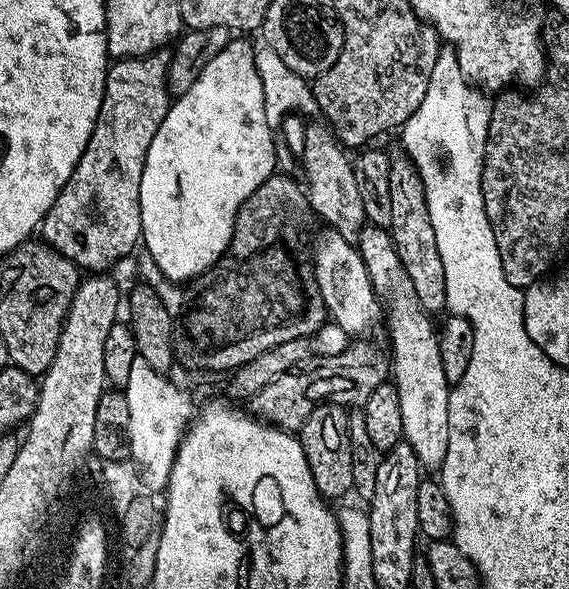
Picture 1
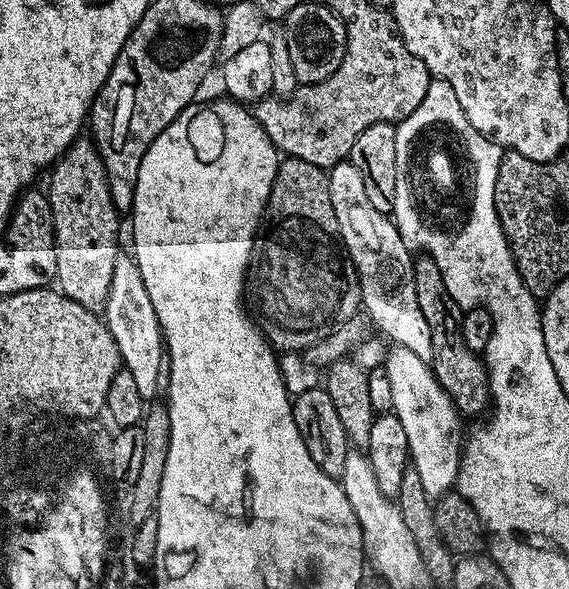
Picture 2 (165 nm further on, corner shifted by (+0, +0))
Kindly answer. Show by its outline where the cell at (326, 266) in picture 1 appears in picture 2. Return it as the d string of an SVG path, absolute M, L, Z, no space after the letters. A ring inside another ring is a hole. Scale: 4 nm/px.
M389 347L383 367L386 378L390 378L390 391L394 397L392 411L406 429L410 467L418 472L428 497L442 497L456 488L456 479L459 477L461 413L456 411L456 405L452 403L446 390L442 390L442 386L436 381L431 363L418 358L414 350Z

